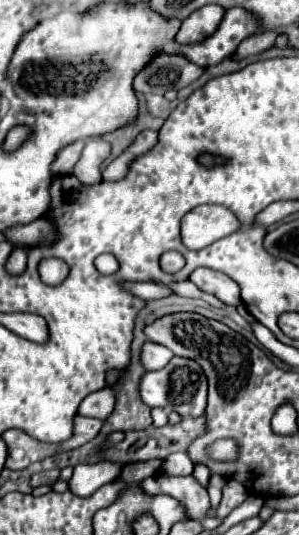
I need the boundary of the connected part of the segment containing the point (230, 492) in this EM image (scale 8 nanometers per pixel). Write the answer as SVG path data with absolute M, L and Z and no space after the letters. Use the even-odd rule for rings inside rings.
M227 481L227 485L223 487L223 499L221 503L217 505L217 509L211 509L211 515L217 517L217 519L225 519L235 507L239 507L245 499L249 497L247 489L243 487L243 483L237 483L237 481Z

